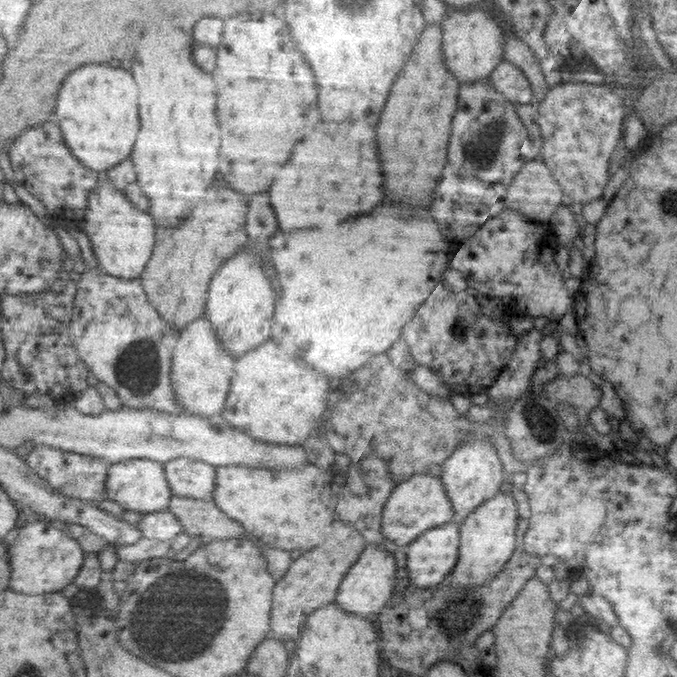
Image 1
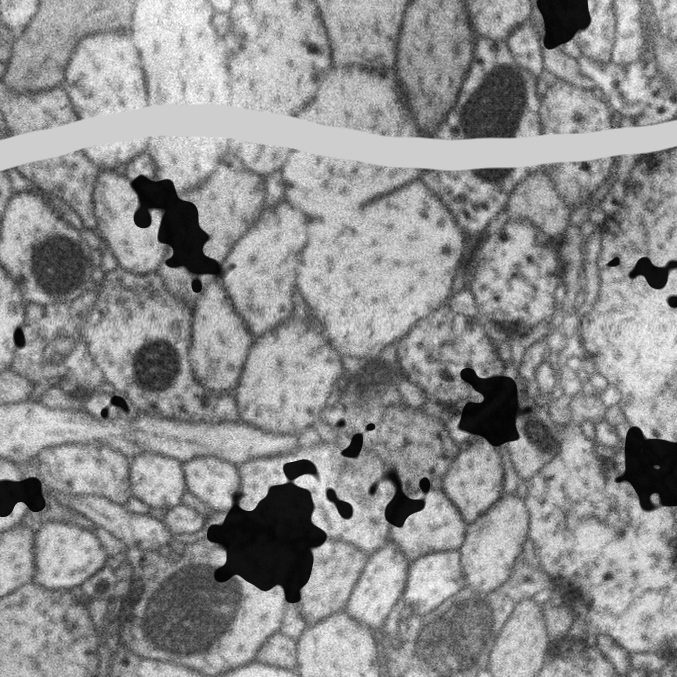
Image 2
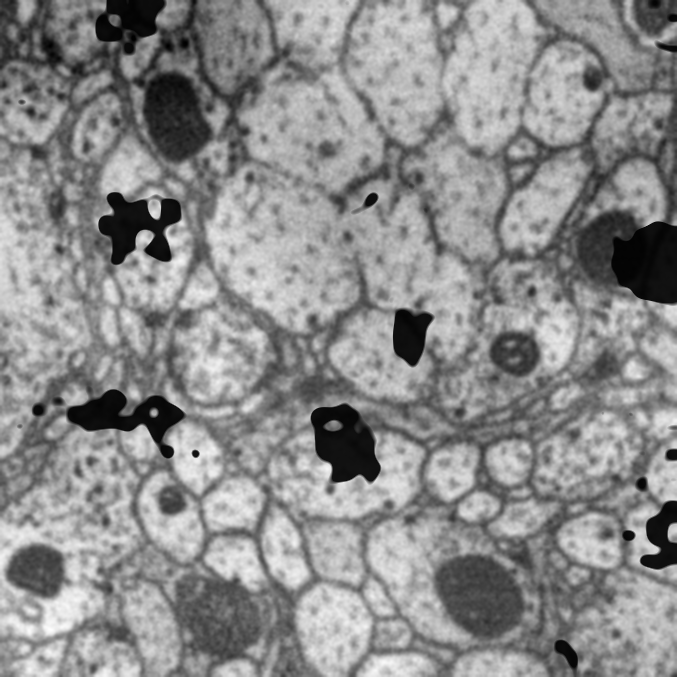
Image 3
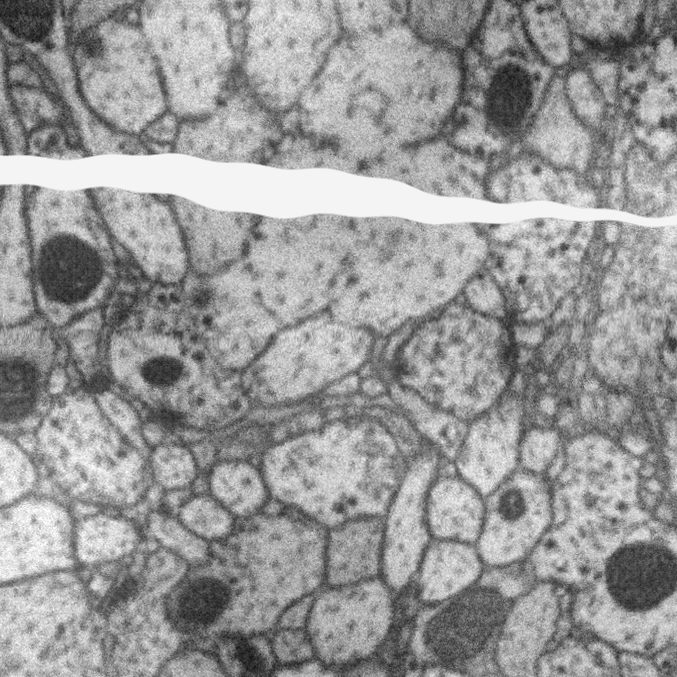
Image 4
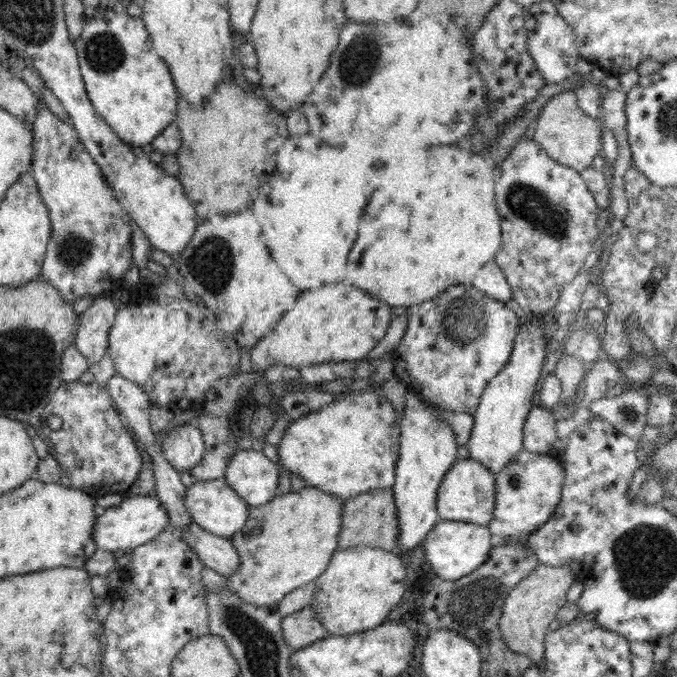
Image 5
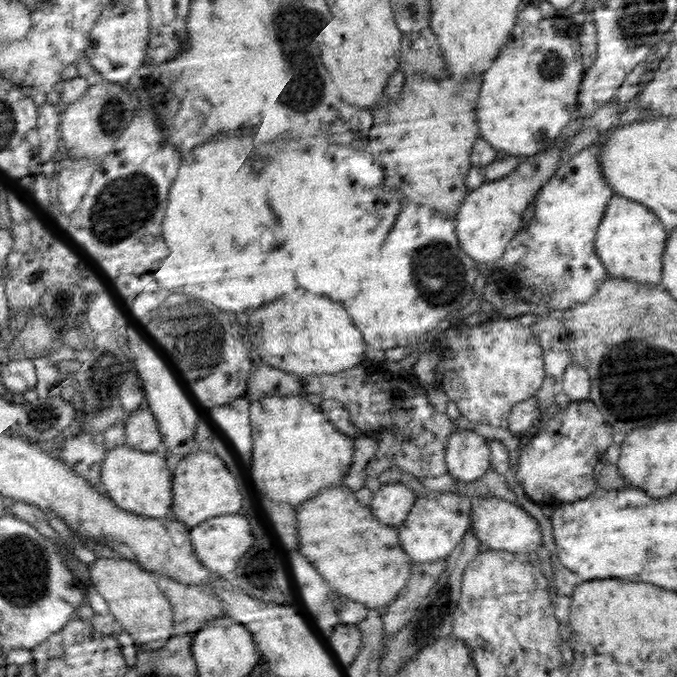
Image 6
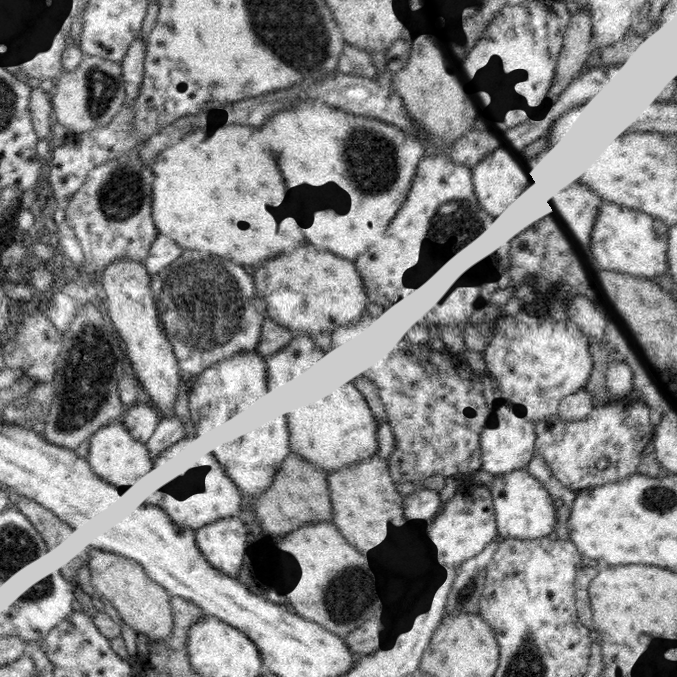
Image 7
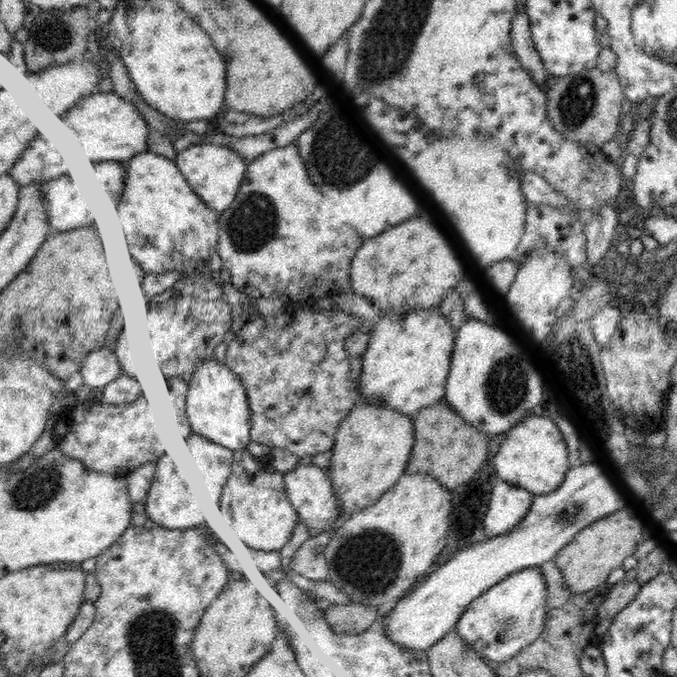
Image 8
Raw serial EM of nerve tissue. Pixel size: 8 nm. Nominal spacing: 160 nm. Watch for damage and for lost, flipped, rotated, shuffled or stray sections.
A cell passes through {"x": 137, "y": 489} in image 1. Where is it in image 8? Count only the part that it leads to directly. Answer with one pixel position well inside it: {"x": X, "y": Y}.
{"x": 216, "y": 409}

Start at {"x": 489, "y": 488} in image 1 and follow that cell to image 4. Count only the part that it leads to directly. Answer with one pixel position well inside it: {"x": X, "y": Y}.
{"x": 491, "y": 452}

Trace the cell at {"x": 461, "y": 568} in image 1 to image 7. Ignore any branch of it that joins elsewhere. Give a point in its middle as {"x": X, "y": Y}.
{"x": 114, "y": 454}

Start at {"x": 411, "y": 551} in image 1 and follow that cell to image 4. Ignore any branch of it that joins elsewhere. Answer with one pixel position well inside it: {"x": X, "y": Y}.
{"x": 447, "y": 569}

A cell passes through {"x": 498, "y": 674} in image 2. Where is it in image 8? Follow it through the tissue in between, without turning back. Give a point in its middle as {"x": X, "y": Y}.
{"x": 601, "y": 547}

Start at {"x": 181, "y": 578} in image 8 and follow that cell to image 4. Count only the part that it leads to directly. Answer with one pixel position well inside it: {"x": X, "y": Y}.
{"x": 145, "y": 634}

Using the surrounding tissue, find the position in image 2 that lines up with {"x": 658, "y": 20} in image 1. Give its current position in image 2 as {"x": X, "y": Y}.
{"x": 653, "y": 23}

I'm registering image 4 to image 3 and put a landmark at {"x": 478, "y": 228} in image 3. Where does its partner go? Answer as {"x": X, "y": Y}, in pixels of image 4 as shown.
{"x": 196, "y": 255}

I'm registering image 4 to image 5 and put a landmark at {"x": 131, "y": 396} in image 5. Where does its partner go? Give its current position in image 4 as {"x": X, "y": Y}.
{"x": 130, "y": 410}

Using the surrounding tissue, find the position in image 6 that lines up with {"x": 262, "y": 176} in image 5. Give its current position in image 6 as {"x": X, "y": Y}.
{"x": 395, "y": 194}

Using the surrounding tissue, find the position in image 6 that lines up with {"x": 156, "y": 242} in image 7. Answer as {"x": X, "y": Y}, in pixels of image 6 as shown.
{"x": 158, "y": 258}

